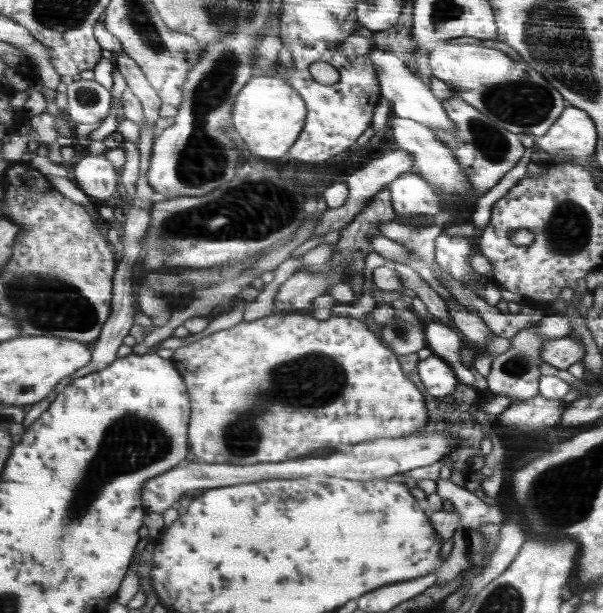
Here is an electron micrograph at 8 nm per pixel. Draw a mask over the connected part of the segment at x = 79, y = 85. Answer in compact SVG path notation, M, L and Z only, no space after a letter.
M77 78L66 85L66 98L64 110L73 125L103 121L111 112L110 91L96 79Z

